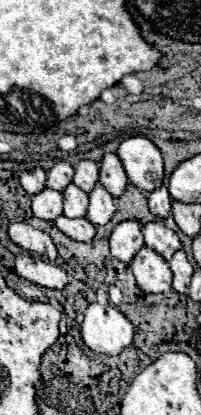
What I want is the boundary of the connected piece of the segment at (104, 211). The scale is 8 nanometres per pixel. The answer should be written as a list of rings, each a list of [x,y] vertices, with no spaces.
[[[95,184],[95,188],[89,192],[87,220],[93,222],[95,226],[103,226],[113,218],[113,214],[115,214],[113,196],[101,184]]]

